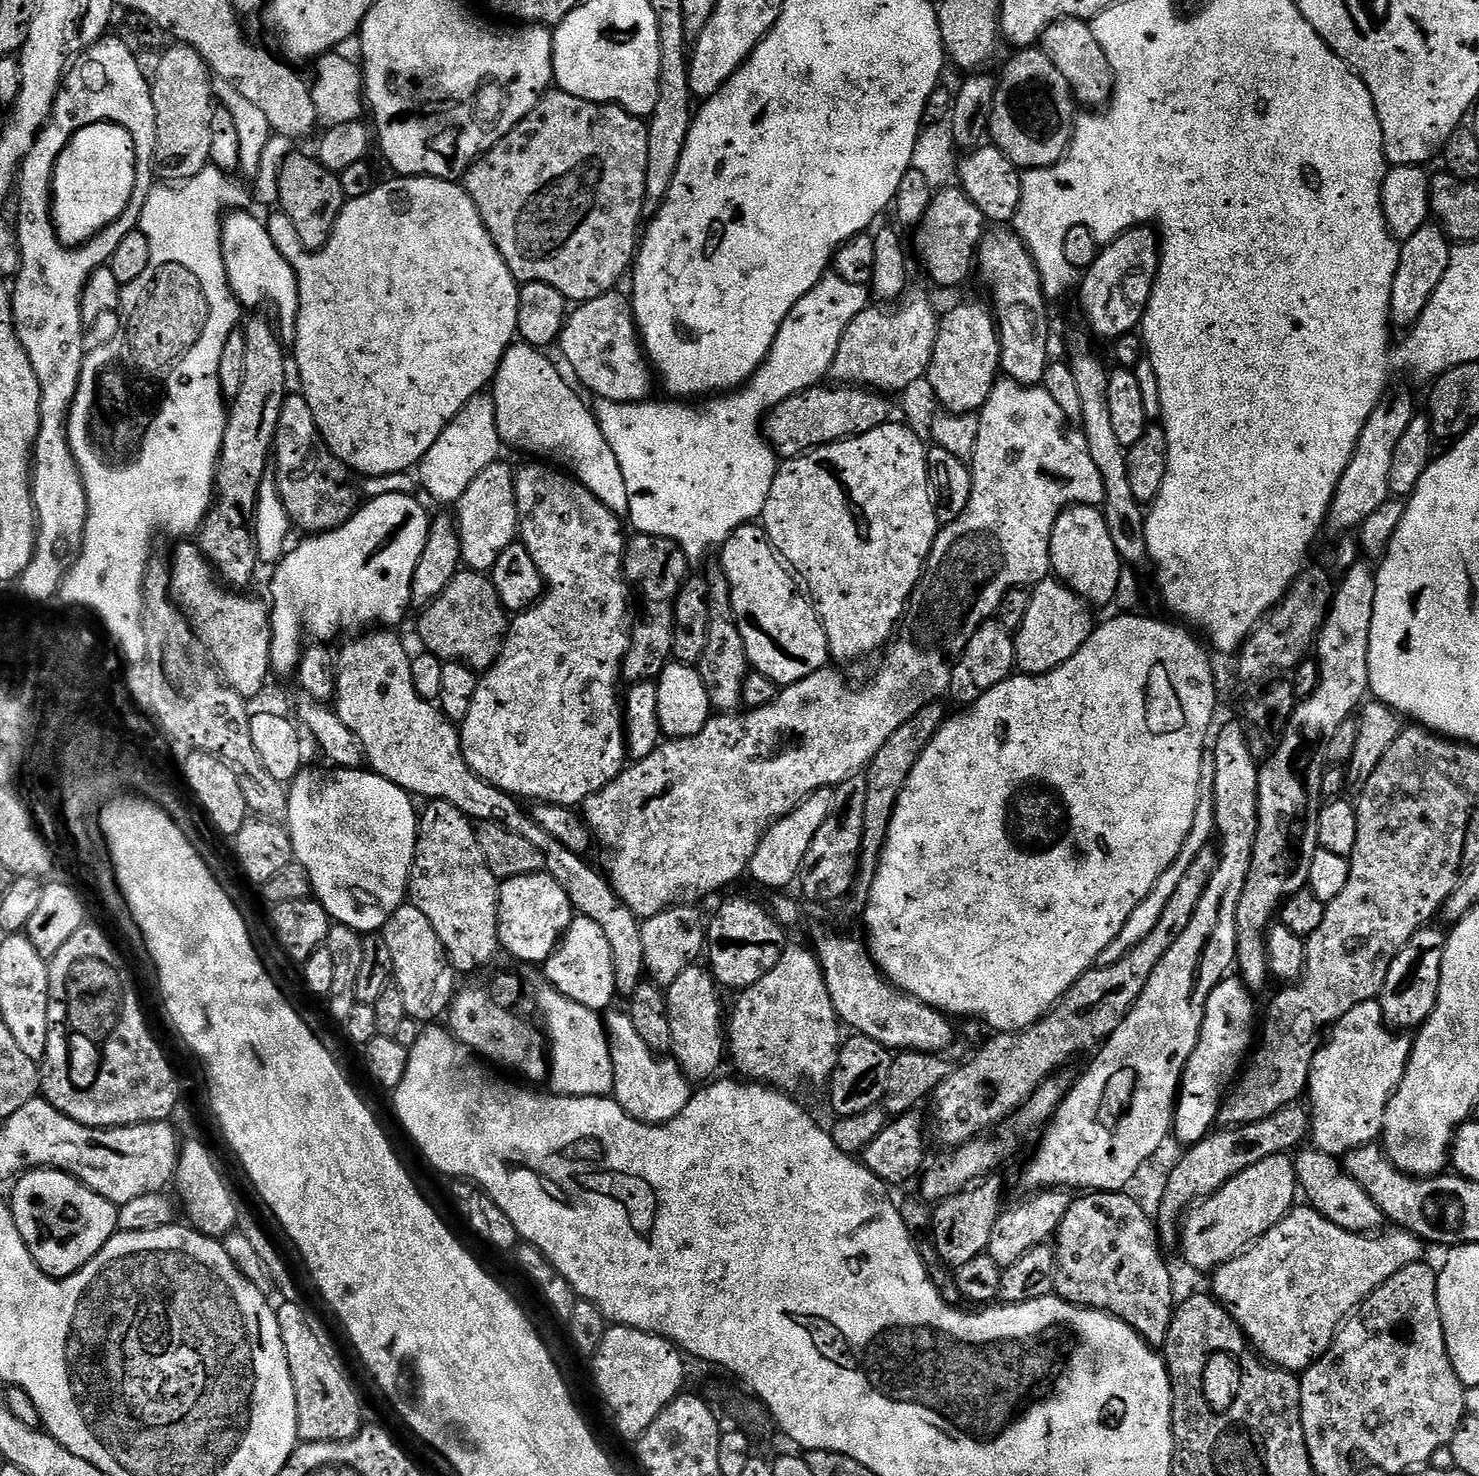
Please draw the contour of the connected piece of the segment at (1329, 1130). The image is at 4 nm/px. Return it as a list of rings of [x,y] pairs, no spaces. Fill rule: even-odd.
[[[1379,999],[1367,1000],[1354,1006],[1350,1014],[1336,1021],[1330,1035],[1332,1041],[1329,1044],[1321,1043],[1312,1059],[1306,1100],[1310,1105],[1311,1147],[1340,1158],[1355,1152],[1357,1148],[1363,1148],[1366,1144],[1376,1144],[1381,1139],[1386,1106],[1406,1074],[1406,1066],[1412,1053],[1412,1040],[1404,1037],[1407,1035],[1397,1034],[1389,1028],[1384,1021]]]

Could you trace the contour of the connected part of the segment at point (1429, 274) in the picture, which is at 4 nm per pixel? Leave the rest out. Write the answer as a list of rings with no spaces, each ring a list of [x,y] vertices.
[[[1436,222],[1425,224],[1420,231],[1400,244],[1398,270],[1394,274],[1394,286],[1390,290],[1388,307],[1388,318],[1393,329],[1408,330],[1416,324],[1422,310],[1426,310],[1434,290],[1438,290],[1438,282],[1442,282],[1446,274],[1449,255],[1450,241],[1444,235],[1444,229]]]

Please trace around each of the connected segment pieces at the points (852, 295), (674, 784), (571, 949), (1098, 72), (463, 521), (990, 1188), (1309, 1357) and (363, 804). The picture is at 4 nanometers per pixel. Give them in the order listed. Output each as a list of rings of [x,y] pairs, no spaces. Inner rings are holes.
[[[826,274],[801,298],[794,310],[786,314],[768,357],[742,387],[727,394],[713,395],[703,402],[615,404],[597,399],[594,415],[606,442],[610,442],[610,450],[614,450],[614,458],[618,458],[618,466],[622,466],[628,499],[627,519],[630,524],[632,520],[635,531],[670,538],[686,554],[689,565],[696,566],[707,558],[711,548],[719,549],[727,542],[734,530],[759,521],[778,467],[778,457],[762,431],[764,417],[786,398],[810,387],[808,360],[838,354],[838,342],[842,342],[846,326],[850,326],[869,304],[870,292],[865,285],[851,284],[840,276]]]
[[[1007,378],[997,379],[996,385],[992,388],[992,393],[990,398],[986,398],[983,408],[980,409],[979,413],[980,425],[978,426],[978,442],[974,446],[974,454],[970,461],[970,467],[972,469],[972,489],[970,490],[970,502],[966,506],[966,510],[962,510],[962,514],[954,522],[943,525],[940,531],[936,534],[936,541],[932,547],[932,552],[928,555],[928,563],[924,565],[924,575],[920,577],[920,583],[916,585],[915,590],[912,592],[912,597],[908,599],[908,607],[904,610],[904,615],[902,617],[902,631],[883,649],[882,657],[884,656],[884,661],[880,664],[880,669],[872,676],[872,681],[869,684],[864,684],[861,688],[851,688],[850,685],[844,681],[844,676],[840,672],[835,672],[832,669],[832,666],[825,666],[819,668],[814,674],[810,674],[806,678],[802,678],[798,682],[793,684],[783,685],[779,689],[776,699],[771,700],[766,706],[761,708],[753,708],[751,710],[745,711],[743,714],[745,716],[740,716],[741,714],[716,714],[709,719],[706,727],[700,731],[698,734],[694,734],[690,738],[682,738],[681,740],[673,740],[671,738],[665,739],[660,745],[654,750],[654,754],[650,754],[644,760],[638,760],[632,763],[629,763],[625,767],[624,771],[620,773],[618,778],[614,778],[614,782],[610,782],[602,790],[598,790],[590,798],[586,798],[582,805],[582,819],[585,824],[588,826],[589,833],[594,837],[595,843],[597,845],[601,844],[604,847],[604,868],[603,871],[606,873],[606,879],[609,884],[612,885],[613,890],[618,894],[618,898],[623,902],[624,905],[634,913],[637,918],[641,921],[649,920],[654,914],[658,914],[666,910],[667,908],[675,908],[678,904],[690,904],[695,905],[696,900],[700,900],[703,896],[712,896],[715,892],[720,892],[723,888],[728,888],[740,875],[745,875],[748,872],[748,863],[751,862],[754,856],[754,850],[758,846],[758,842],[761,838],[764,837],[764,831],[768,829],[768,825],[774,823],[775,820],[780,820],[781,817],[792,812],[798,805],[801,804],[808,796],[814,795],[819,788],[830,788],[833,789],[836,785],[843,782],[843,780],[848,780],[850,777],[857,774],[863,773],[867,769],[868,765],[872,763],[873,758],[878,754],[878,750],[882,750],[882,746],[886,746],[886,738],[890,738],[890,734],[894,734],[894,730],[898,730],[898,726],[902,726],[911,718],[914,714],[918,714],[918,710],[922,710],[928,704],[935,704],[941,699],[940,695],[945,695],[948,692],[948,687],[950,686],[950,678],[952,677],[952,665],[957,656],[962,654],[962,650],[966,646],[966,642],[970,642],[970,638],[974,634],[974,630],[978,630],[978,626],[982,626],[988,621],[991,621],[993,617],[997,615],[1000,611],[1000,606],[1003,604],[1004,599],[1000,596],[1000,592],[1004,594],[1011,592],[1013,590],[1023,589],[1024,584],[1036,584],[1039,580],[1044,580],[1047,576],[1050,576],[1052,572],[1052,559],[1050,558],[1050,534],[1054,530],[1054,522],[1056,519],[1063,514],[1065,508],[1070,508],[1074,504],[1091,504],[1093,506],[1100,506],[1104,503],[1104,487],[1102,486],[1102,474],[1098,474],[1098,466],[1094,466],[1094,458],[1090,458],[1090,450],[1086,446],[1086,438],[1084,437],[1083,431],[1077,430],[1075,427],[1072,427],[1068,423],[1068,419],[1062,414],[1062,410],[1058,407],[1054,398],[1050,398],[1050,394],[1046,394],[1046,390],[1042,386],[1029,386],[1026,384],[1019,384],[1013,380]]]
[[[577,915],[564,937],[557,944],[555,952],[542,965],[544,976],[551,987],[559,990],[566,998],[578,1002],[591,1010],[608,1010],[613,1007],[612,999],[617,999],[614,982],[614,958],[610,954],[610,942],[598,922]]]
[[[1057,20],[1051,24],[1042,37],[1042,51],[1054,66],[1058,66],[1062,78],[1072,87],[1072,94],[1081,105],[1096,110],[1107,105],[1112,98],[1112,89],[1116,79],[1110,66],[1110,58],[1106,58],[1106,50],[1098,46],[1098,38],[1094,38],[1091,23],[1082,20]]]
[[[495,462],[486,466],[470,482],[469,488],[454,505],[456,528],[460,531],[460,559],[473,572],[491,573],[494,562],[498,562],[498,554],[502,554],[502,550],[506,550],[506,546],[517,543],[520,530],[520,515],[516,509],[516,499],[514,498],[515,481],[513,465]]]
[[[993,1174],[970,1188],[963,1188],[958,1194],[939,1201],[931,1209],[930,1244],[940,1256],[940,1263],[949,1269],[966,1266],[966,1262],[987,1253],[990,1234],[994,1234],[994,1226],[1006,1204],[1004,1184],[998,1177]]]
[[[1293,1207],[1255,1244],[1248,1245],[1240,1255],[1221,1264],[1210,1276],[1211,1295],[1224,1305],[1234,1322],[1238,1322],[1260,1359],[1274,1368],[1283,1368],[1293,1374],[1303,1373],[1332,1345],[1340,1325],[1375,1288],[1394,1278],[1398,1270],[1421,1263],[1423,1256],[1420,1255],[1425,1248],[1420,1237],[1410,1232],[1391,1230],[1383,1234],[1365,1234],[1342,1230],[1342,1226],[1334,1226],[1334,1222],[1330,1222],[1315,1208],[1300,1207]]]
[[[305,767],[288,788],[286,827],[292,839],[292,855],[295,863],[306,870],[315,899],[335,923],[350,926],[361,934],[376,934],[408,896],[408,875],[416,856],[418,808],[412,805],[414,800],[409,793],[402,792],[398,785],[374,771],[337,767],[328,771],[332,772]],[[396,832],[404,836],[404,840],[392,848]]]

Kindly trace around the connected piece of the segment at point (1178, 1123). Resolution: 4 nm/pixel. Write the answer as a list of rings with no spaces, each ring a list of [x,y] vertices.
[[[1239,978],[1221,980],[1208,995],[1200,1040],[1184,1067],[1180,1091],[1176,1097],[1176,1111],[1172,1114],[1174,1136],[1177,1136],[1184,1146],[1197,1144],[1213,1131],[1225,1095],[1246,1063],[1246,1057],[1254,1044],[1252,1023],[1256,1020],[1256,1008],[1252,1005],[1252,996],[1253,993]]]

